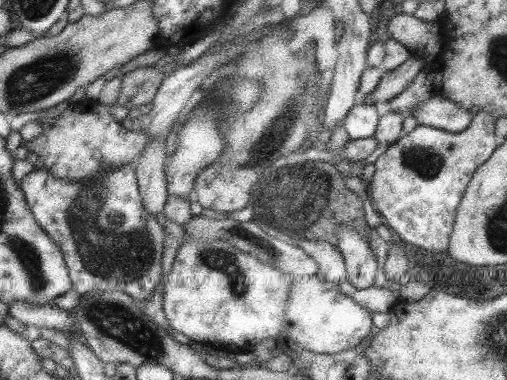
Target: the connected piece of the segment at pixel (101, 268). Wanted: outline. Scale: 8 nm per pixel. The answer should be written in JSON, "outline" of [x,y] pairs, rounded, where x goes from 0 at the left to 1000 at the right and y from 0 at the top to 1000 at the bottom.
{"outline":[[[73,434],[43,476],[36,479],[49,537],[55,542],[73,595],[110,642],[124,674],[138,761],[152,776],[174,766],[237,766],[256,776],[270,797],[292,789],[316,742],[320,724],[318,668],[321,666],[321,600],[304,568],[282,547],[262,434],[237,434],[205,458],[142,476],[107,468]]]}

